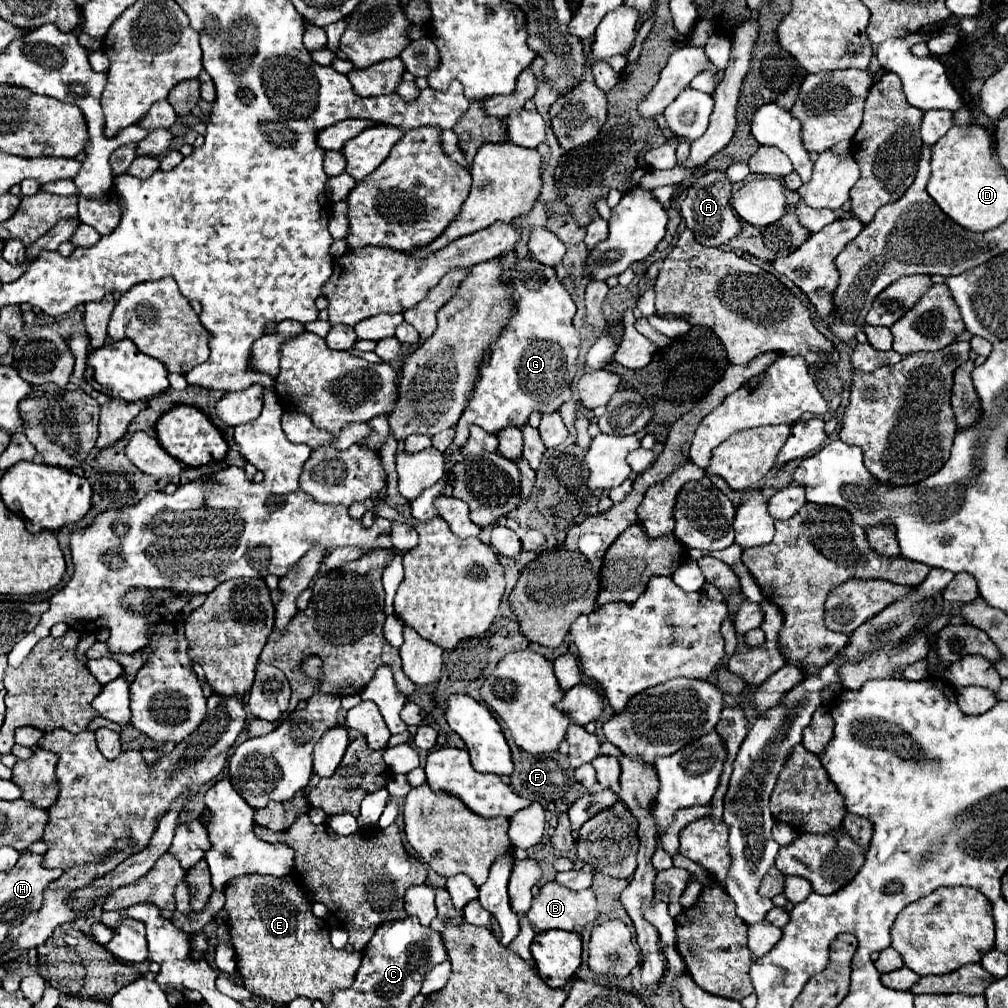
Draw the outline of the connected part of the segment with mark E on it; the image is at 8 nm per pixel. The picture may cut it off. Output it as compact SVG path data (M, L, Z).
M241 875L231 879L225 887L225 911L229 913L227 925L235 943L237 967L243 975L245 987L259 999L291 1003L295 997L303 995L311 1001L319 999L325 1005L331 1001L335 989L347 989L355 981L355 973L361 965L361 953L339 951L329 943L329 927L323 919L317 919L311 911L311 901L297 887L291 875L273 877L273 875Z

